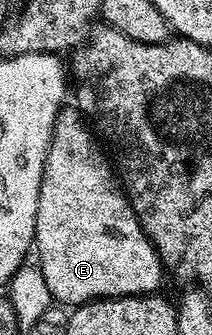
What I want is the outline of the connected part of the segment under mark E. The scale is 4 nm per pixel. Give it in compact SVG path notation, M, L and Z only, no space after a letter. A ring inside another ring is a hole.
M65 107L60 110L46 155L42 187L38 191L34 253L40 256L38 267L46 279L46 287L50 287L53 302L61 301L67 307L85 305L88 301L99 301L105 297L152 295L159 290L156 288L160 280L166 277L166 270L160 263L156 248L152 246L152 240L144 234L128 201L128 194L114 176L109 154L102 145L100 150L99 144L97 134L86 124L79 108Z

